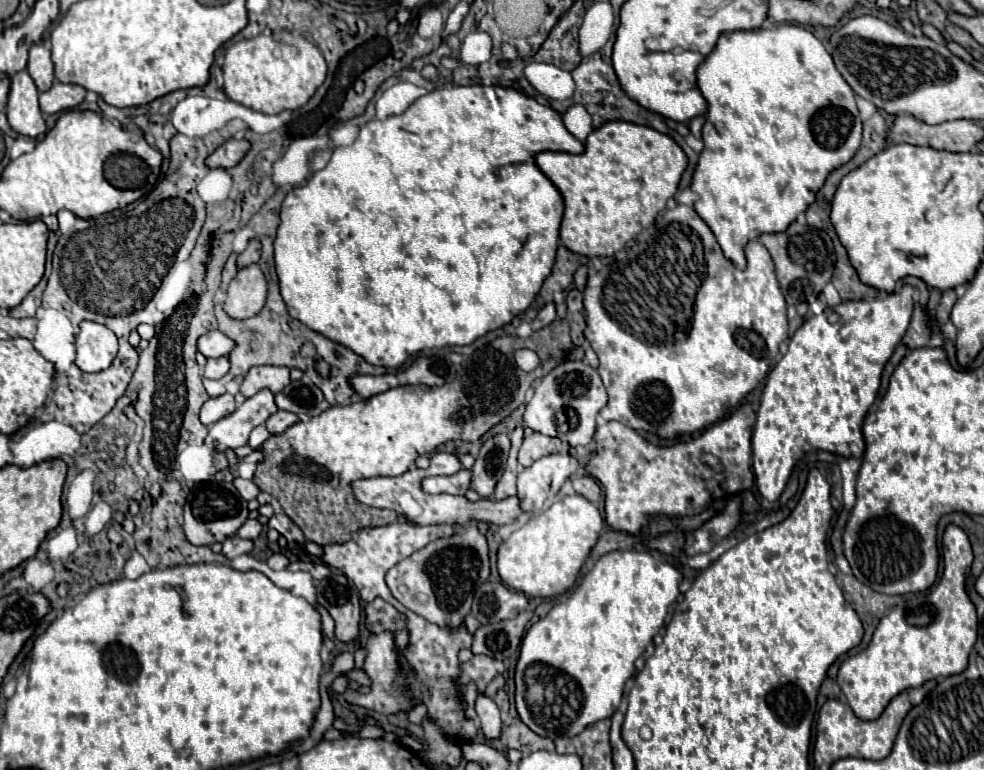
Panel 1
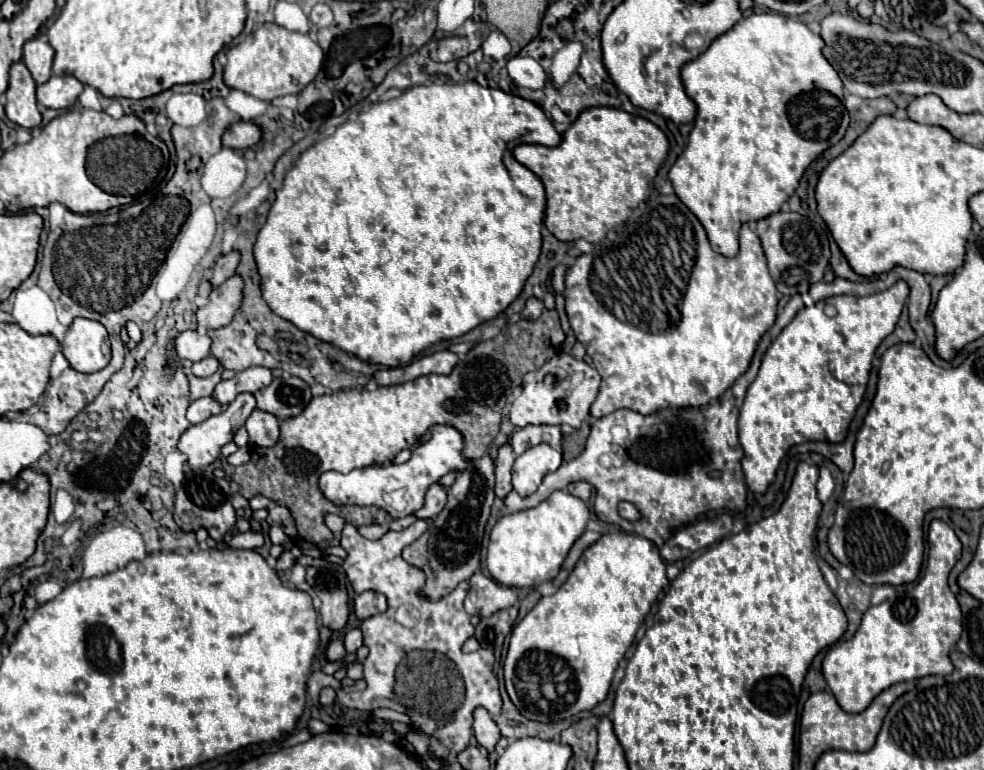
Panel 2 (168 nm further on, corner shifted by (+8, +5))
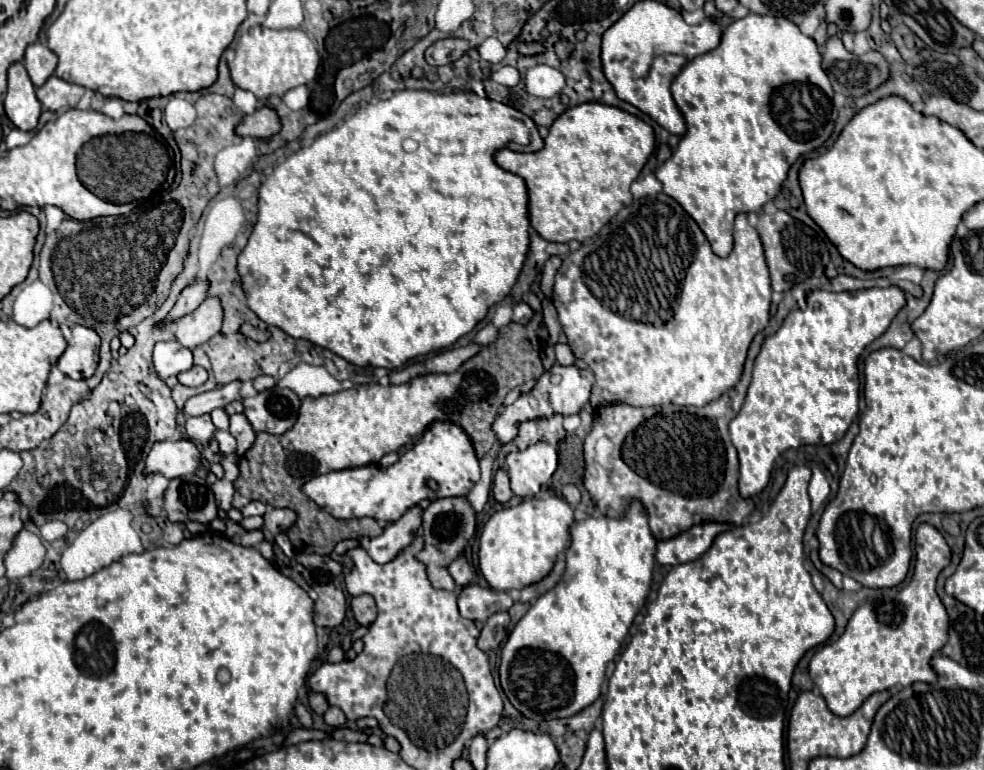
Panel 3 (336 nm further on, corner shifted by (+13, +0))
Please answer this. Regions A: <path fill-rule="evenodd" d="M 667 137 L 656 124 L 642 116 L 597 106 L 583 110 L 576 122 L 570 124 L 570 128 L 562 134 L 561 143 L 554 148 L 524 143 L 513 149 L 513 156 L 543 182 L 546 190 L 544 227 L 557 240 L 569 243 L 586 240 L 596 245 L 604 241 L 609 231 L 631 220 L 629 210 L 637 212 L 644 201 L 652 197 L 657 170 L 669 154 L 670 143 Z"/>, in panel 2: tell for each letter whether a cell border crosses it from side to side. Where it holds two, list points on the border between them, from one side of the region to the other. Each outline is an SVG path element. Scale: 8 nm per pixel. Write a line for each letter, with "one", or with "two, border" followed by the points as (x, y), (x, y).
A: one

